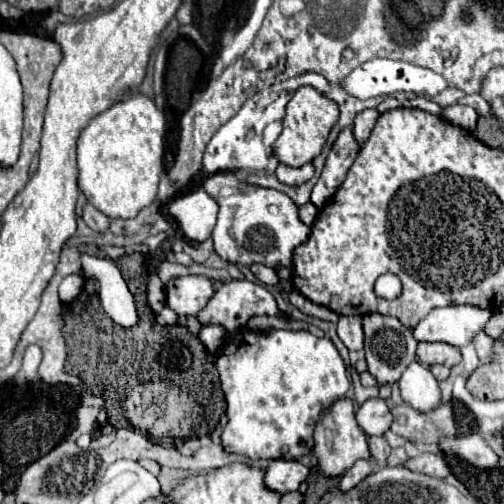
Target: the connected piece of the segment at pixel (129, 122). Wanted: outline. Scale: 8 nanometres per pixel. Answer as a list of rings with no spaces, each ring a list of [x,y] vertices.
[[[132,94],[96,116],[78,140],[78,186],[86,194],[88,202],[110,218],[134,218],[142,208],[150,206],[156,198],[158,180],[164,170],[164,130],[164,112],[146,94]]]

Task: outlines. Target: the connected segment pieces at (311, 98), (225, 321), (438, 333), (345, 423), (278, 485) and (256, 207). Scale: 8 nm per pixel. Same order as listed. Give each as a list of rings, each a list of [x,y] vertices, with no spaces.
[[[310,86],[298,88],[286,106],[286,114],[282,120],[284,130],[272,148],[274,156],[288,166],[302,166],[314,160],[322,152],[332,126],[338,122],[338,116],[340,116],[340,108],[334,100],[330,100],[328,96],[324,96],[322,92]]]
[[[232,280],[214,292],[212,300],[198,314],[198,318],[202,326],[218,322],[228,330],[238,330],[246,326],[248,318],[254,314],[278,316],[280,308],[276,298],[262,284]]]
[[[444,306],[434,308],[416,328],[414,338],[420,342],[446,342],[464,346],[484,330],[490,320],[490,310],[474,306]]]
[[[338,398],[338,400],[334,400],[334,404],[330,408],[326,408],[322,412],[322,418],[316,422],[314,442],[316,442],[314,444],[314,456],[318,458],[320,470],[326,476],[344,474],[358,458],[370,458],[366,434],[362,432],[362,428],[358,428],[358,422],[354,416],[354,404],[350,398]]]
[[[286,458],[270,460],[266,468],[266,486],[280,494],[296,492],[298,486],[306,480],[308,472],[310,468],[300,464],[298,460],[286,460]]]
[[[218,172],[204,186],[218,204],[218,222],[212,232],[214,250],[226,264],[264,264],[270,268],[294,268],[294,250],[310,236],[310,228],[300,220],[298,206],[280,190],[262,188],[240,180],[234,172]]]

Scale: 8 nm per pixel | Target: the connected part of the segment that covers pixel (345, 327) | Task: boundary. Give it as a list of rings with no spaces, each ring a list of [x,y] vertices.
[[[340,316],[338,336],[346,344],[348,350],[360,350],[364,346],[362,318],[360,316]]]

